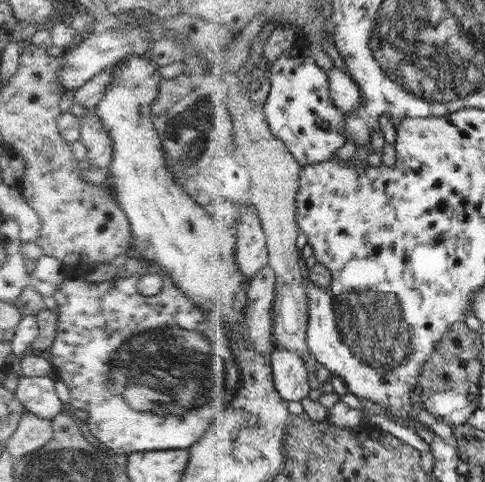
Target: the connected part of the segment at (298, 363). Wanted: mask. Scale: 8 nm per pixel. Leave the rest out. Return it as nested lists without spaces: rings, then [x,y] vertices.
[[[280,347],[272,353],[272,364],[276,386],[287,401],[300,402],[310,396],[310,372],[298,352]]]

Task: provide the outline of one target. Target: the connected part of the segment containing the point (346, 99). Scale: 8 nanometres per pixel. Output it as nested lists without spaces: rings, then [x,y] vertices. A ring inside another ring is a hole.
[[[334,67],[329,71],[331,78],[332,98],[346,113],[357,110],[363,102],[362,88],[348,70]]]

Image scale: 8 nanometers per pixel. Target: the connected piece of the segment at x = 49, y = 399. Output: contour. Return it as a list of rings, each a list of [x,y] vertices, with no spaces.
[[[19,376],[19,385],[15,390],[16,398],[26,411],[43,419],[51,420],[62,410],[52,376]]]

